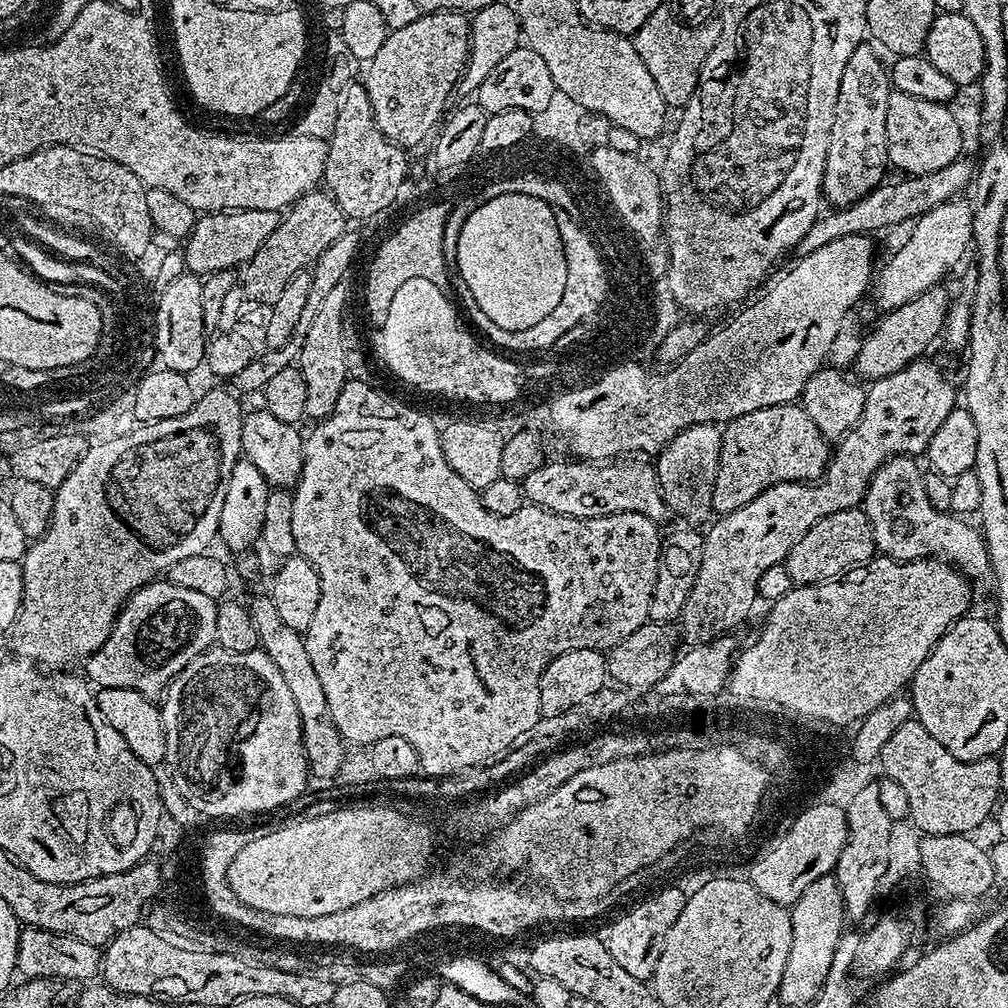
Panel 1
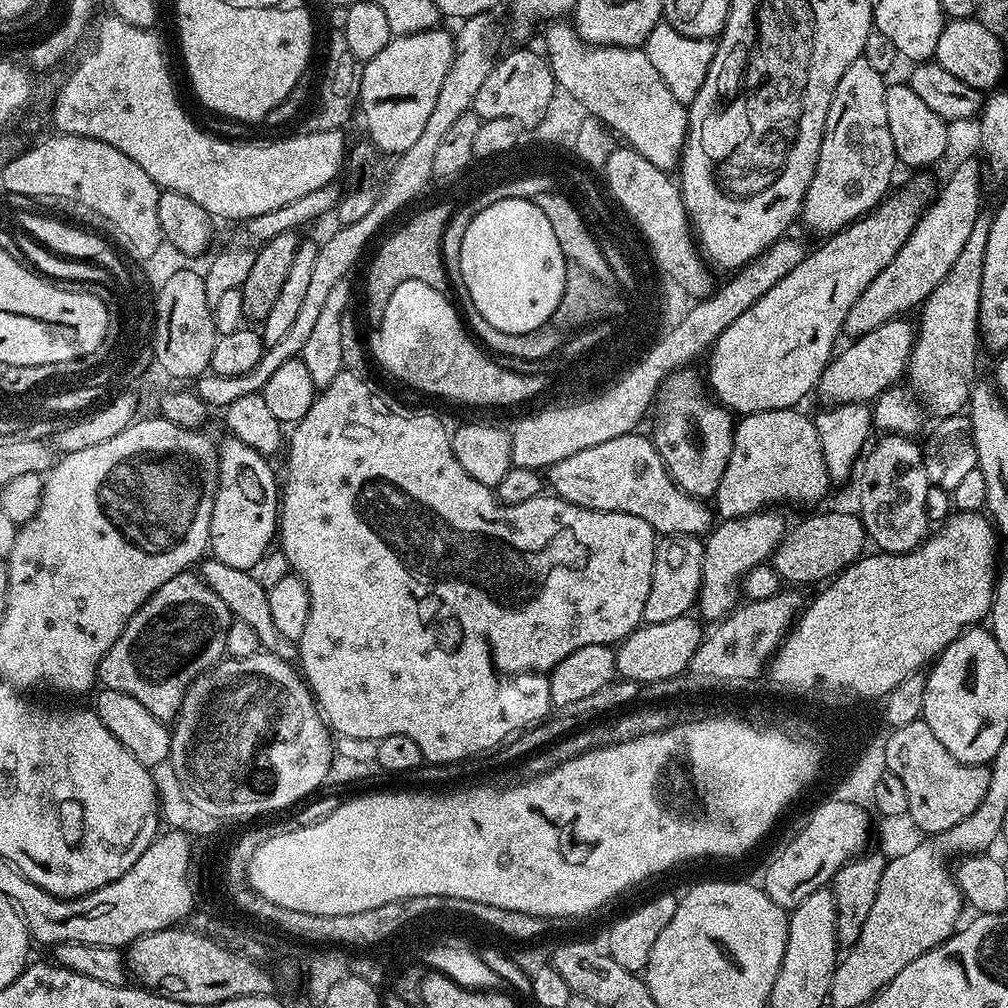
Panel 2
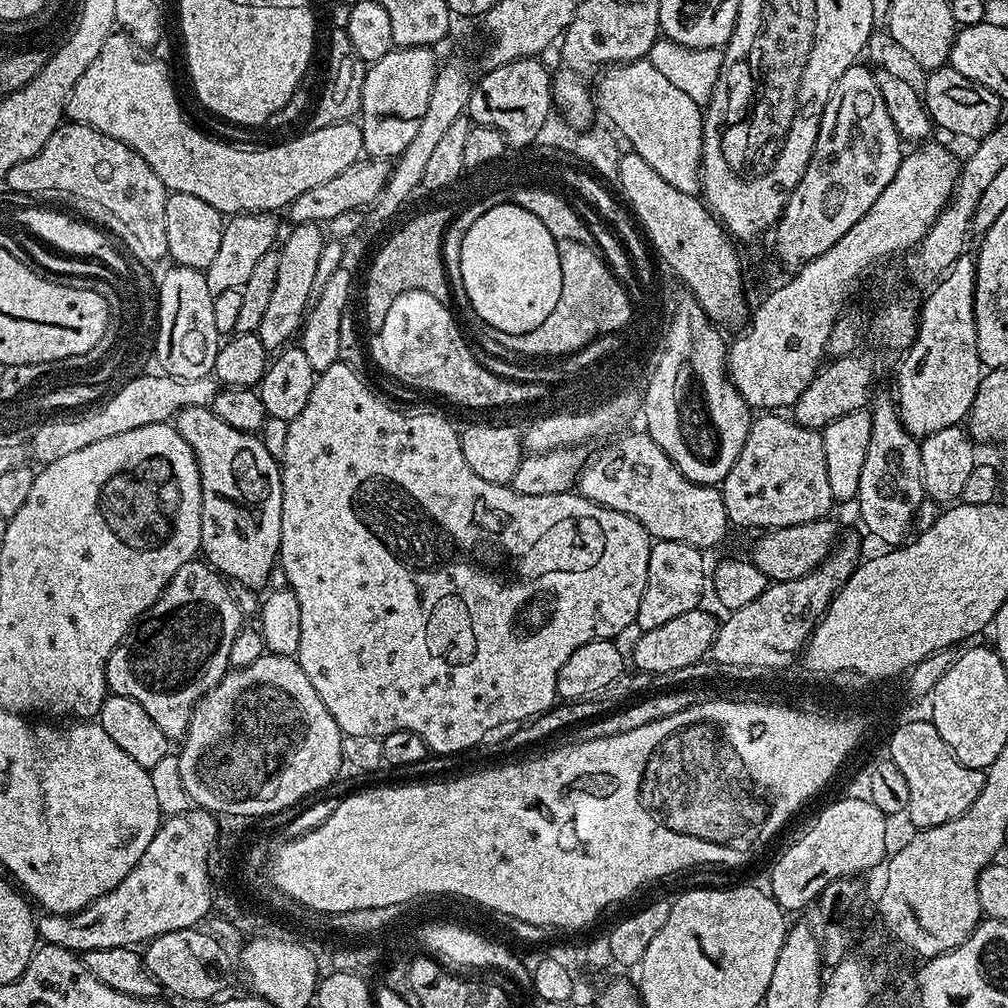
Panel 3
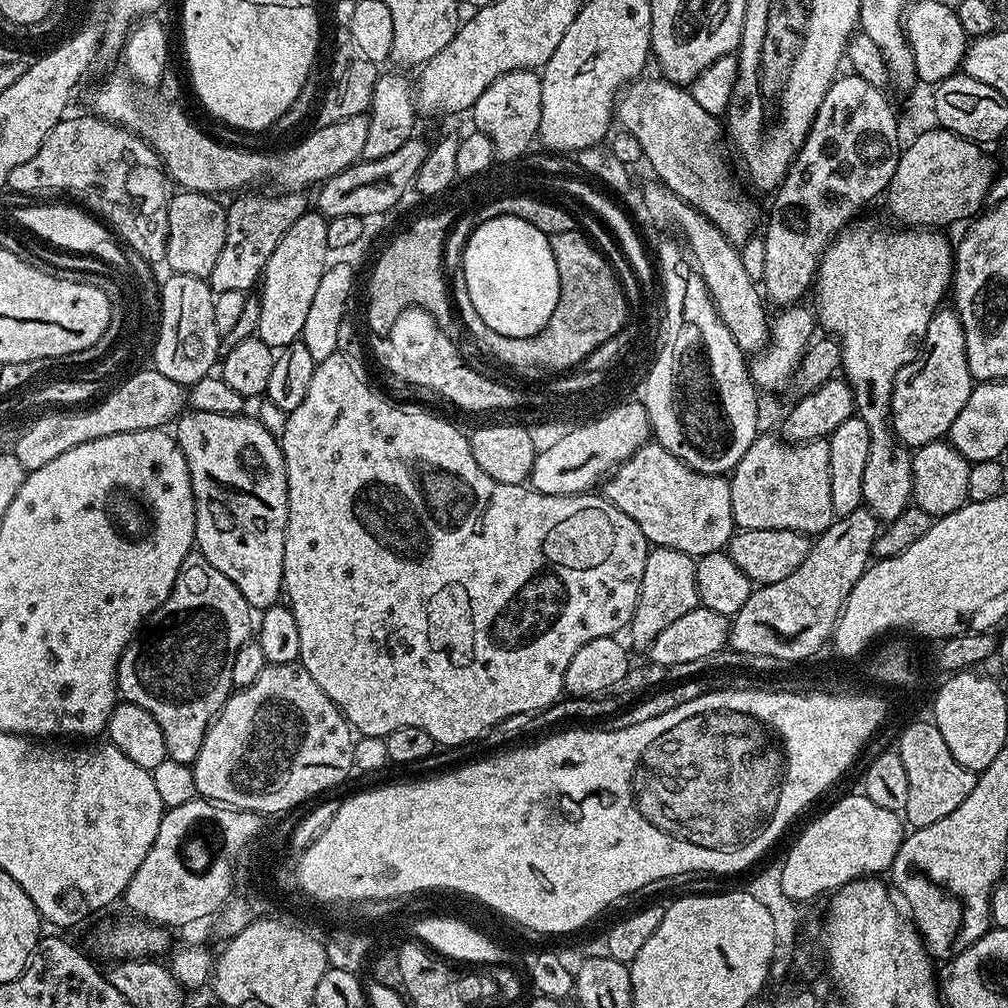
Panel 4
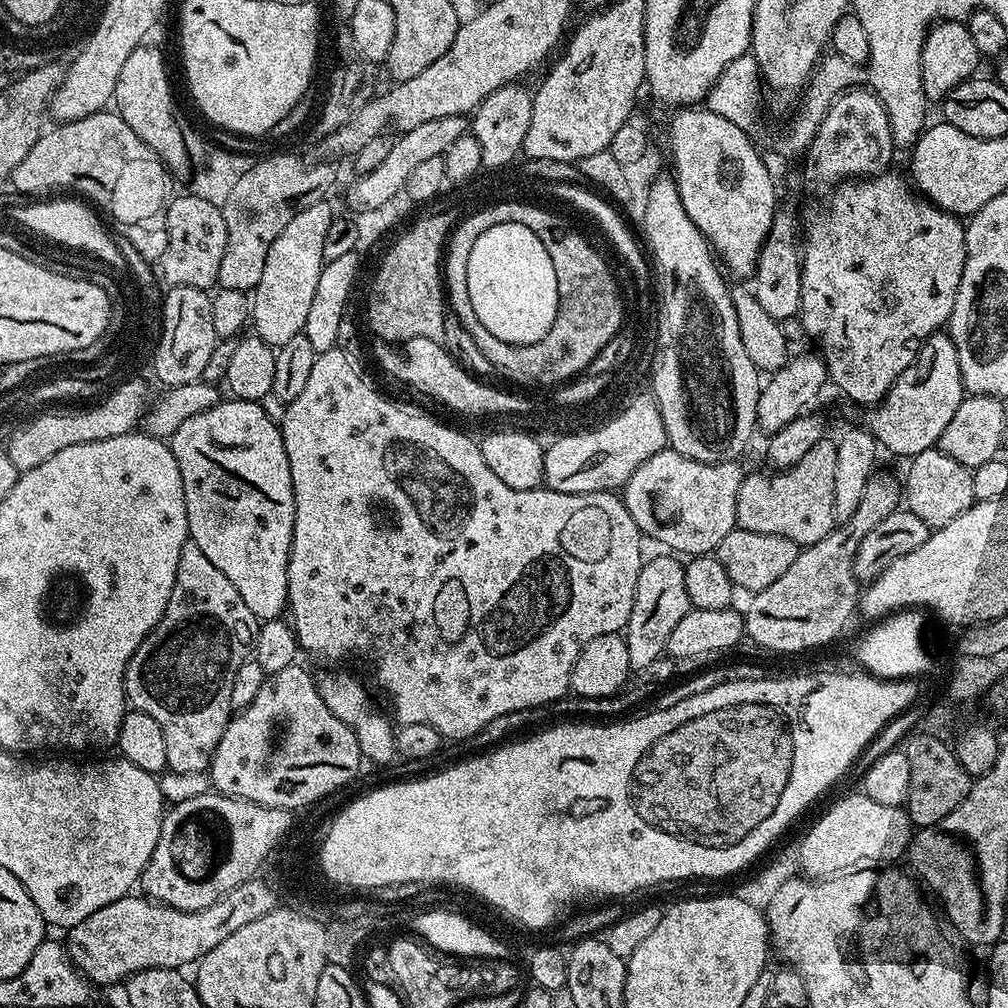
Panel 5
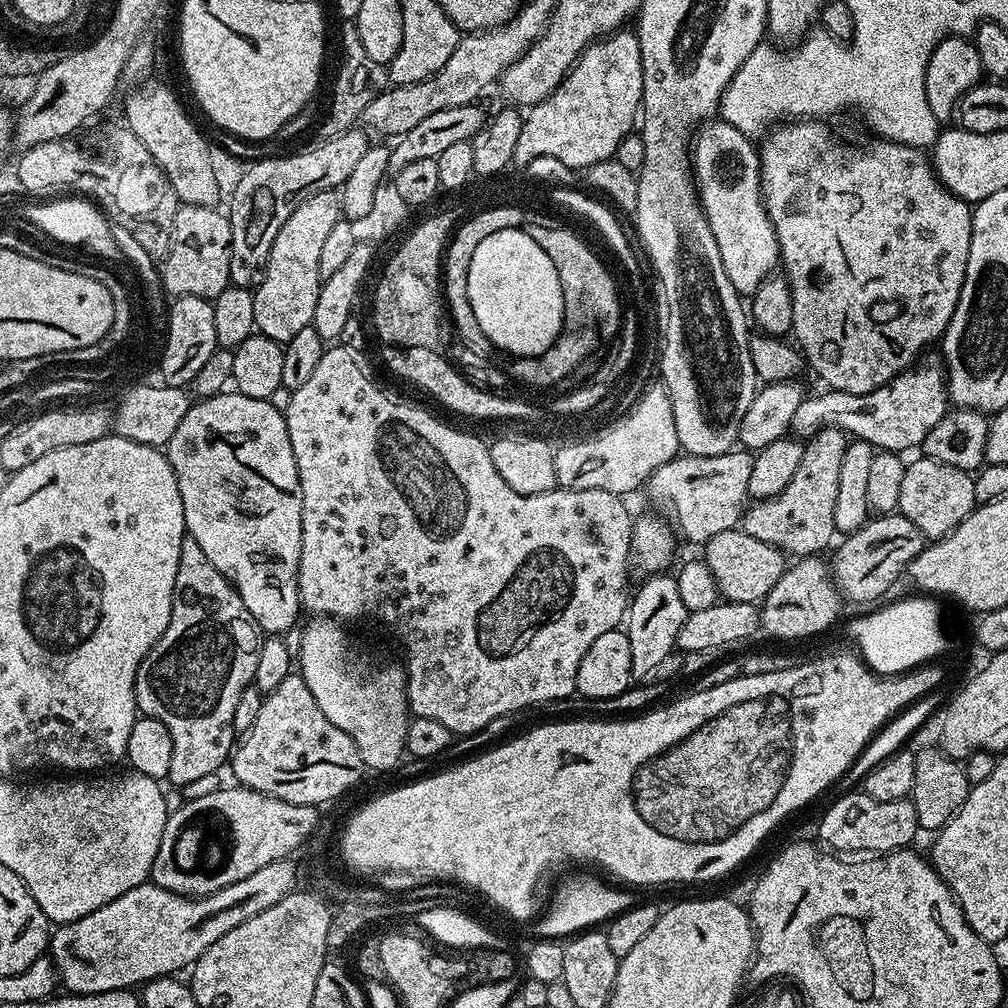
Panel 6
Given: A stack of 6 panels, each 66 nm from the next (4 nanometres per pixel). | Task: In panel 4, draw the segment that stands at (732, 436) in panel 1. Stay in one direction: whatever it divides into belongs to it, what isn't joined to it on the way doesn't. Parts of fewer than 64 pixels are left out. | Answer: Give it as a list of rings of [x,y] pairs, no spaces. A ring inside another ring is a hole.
[[[757,435],[730,473],[730,510],[736,528],[794,530],[815,538],[832,525],[830,450],[827,439],[790,444],[779,435]]]

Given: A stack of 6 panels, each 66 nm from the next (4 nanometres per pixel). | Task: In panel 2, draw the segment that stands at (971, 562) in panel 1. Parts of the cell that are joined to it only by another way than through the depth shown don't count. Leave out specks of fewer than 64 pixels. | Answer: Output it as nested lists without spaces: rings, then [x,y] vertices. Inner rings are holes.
[[[884,434],[884,435],[881,435],[879,438],[881,440],[878,441],[876,445],[874,445],[875,443],[871,445],[871,448],[873,447],[872,453],[870,453],[871,452],[871,448],[870,448],[870,451],[867,453],[867,455],[863,457],[862,467],[859,469],[859,472],[858,472],[858,480],[860,476],[860,508],[858,507],[858,515],[859,515],[860,521],[864,524],[864,529],[867,530],[868,532],[869,541],[871,541],[873,545],[876,543],[878,546],[877,549],[879,549],[880,552],[909,552],[910,550],[914,550],[916,547],[918,547],[919,544],[924,543],[924,541],[927,540],[930,535],[930,521],[927,516],[927,494],[930,487],[930,481],[929,481],[928,475],[926,474],[926,466],[924,465],[924,449],[923,447],[921,447],[919,443],[915,444],[917,441],[913,439],[913,437],[910,437],[910,436],[897,436],[895,434]]]

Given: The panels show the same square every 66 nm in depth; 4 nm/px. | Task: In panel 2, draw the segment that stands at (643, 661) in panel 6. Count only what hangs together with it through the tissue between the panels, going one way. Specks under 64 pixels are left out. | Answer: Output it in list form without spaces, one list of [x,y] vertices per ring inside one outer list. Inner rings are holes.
[[[660,536],[654,550],[654,570],[643,623],[670,622],[670,618],[689,615],[698,604],[703,565],[704,540],[701,537]]]

